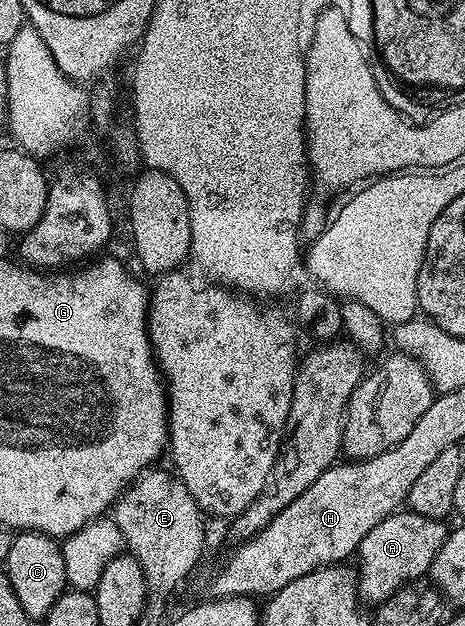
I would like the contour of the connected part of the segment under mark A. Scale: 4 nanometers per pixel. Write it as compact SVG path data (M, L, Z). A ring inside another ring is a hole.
M403 508L397 514L389 514L364 540L356 551L356 581L358 597L363 603L379 604L394 593L413 583L413 578L429 575L430 565L444 544L448 533L447 523L441 518L420 516L416 511Z

